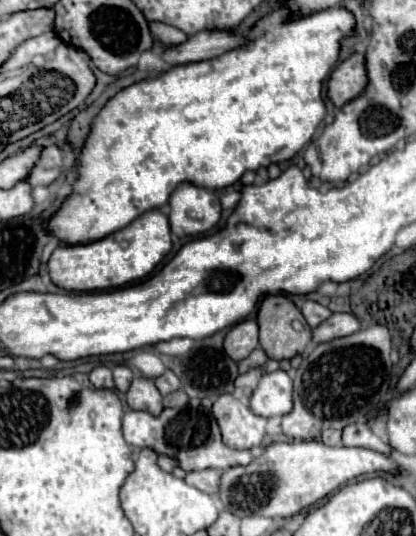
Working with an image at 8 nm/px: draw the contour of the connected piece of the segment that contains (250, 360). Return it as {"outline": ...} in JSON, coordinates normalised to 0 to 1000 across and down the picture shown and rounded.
{"outline":[[[620,647],[620,651],[611,651],[611,655],[601,659],[601,666],[591,666],[587,674],[572,677],[572,692],[577,692],[577,696],[591,696],[591,692],[606,688],[606,685],[630,685],[639,674],[644,674],[644,662]]]}

